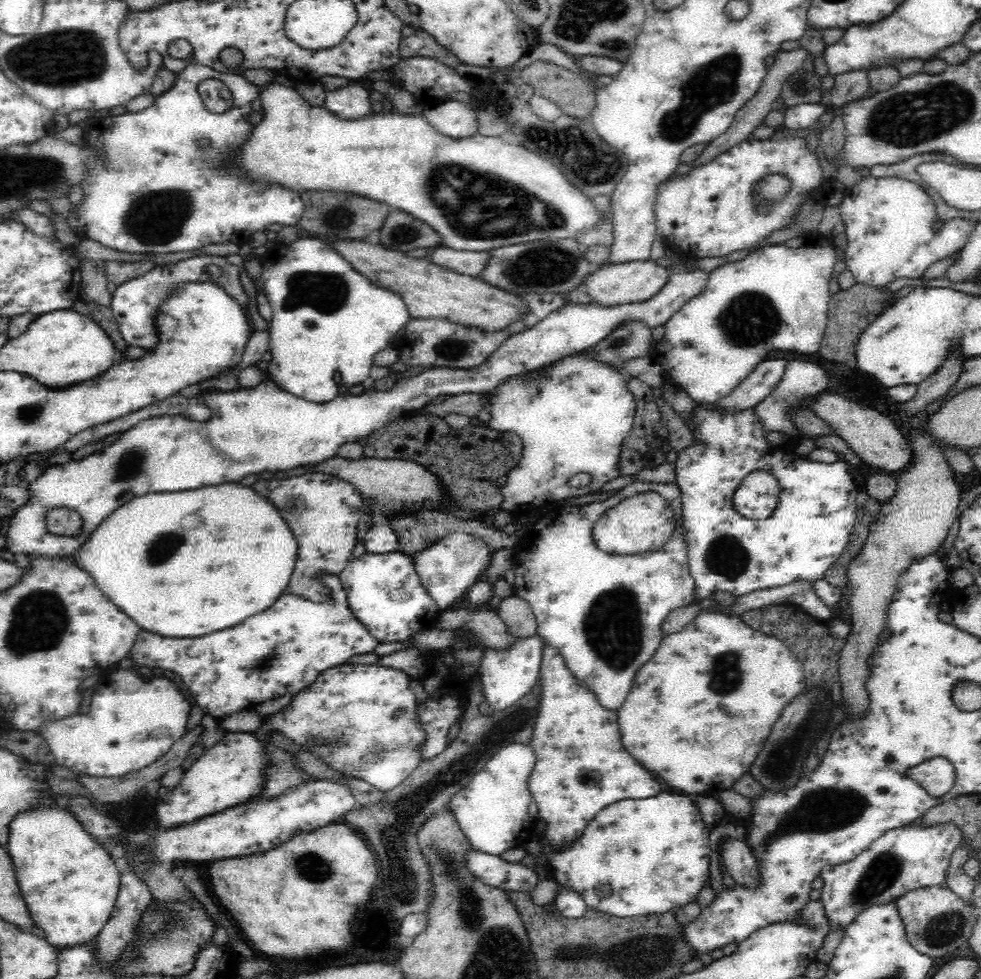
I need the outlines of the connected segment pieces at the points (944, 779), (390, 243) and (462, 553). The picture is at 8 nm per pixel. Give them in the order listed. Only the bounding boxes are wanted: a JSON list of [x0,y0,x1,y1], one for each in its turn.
[[908,756,956,798],[378,210,441,252],[412,532,490,612]]

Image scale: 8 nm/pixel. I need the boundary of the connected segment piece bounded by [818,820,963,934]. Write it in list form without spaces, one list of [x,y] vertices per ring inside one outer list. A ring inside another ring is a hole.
[[[916,820],[909,825],[892,829],[877,837],[867,849],[864,849],[854,860],[844,864],[828,865],[818,877],[822,879],[822,892],[820,892],[820,901],[823,902],[824,912],[827,920],[830,922],[831,932],[838,932],[846,928],[857,918],[857,914],[866,906],[882,905],[894,898],[902,897],[905,893],[913,889],[934,888],[934,886],[943,886],[947,877],[947,871],[952,860],[952,853],[961,845],[963,840],[960,829],[953,824],[937,824],[925,826],[922,821]]]

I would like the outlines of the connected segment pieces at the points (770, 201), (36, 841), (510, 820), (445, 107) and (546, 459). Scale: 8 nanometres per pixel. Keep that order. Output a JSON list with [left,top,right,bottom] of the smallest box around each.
[[752,174,792,211],[6,794,120,951],[446,743,539,856],[422,99,476,138],[488,353,636,515]]

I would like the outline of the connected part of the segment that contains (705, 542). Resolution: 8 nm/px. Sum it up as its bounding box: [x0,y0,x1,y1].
[673,406,861,602]

